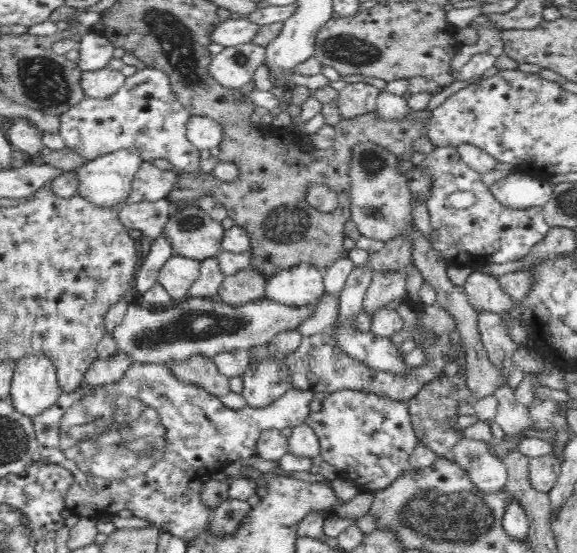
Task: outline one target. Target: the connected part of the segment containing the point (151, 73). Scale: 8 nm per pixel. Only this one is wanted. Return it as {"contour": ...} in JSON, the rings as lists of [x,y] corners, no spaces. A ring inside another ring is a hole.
{"contour":[[[145,67],[125,78],[123,86],[107,99],[85,98],[61,114],[60,133],[70,148],[90,161],[119,149],[137,149],[143,160],[165,158],[179,172],[197,174],[200,150],[187,138],[186,128],[192,115],[178,102],[170,76],[156,67]]]}

